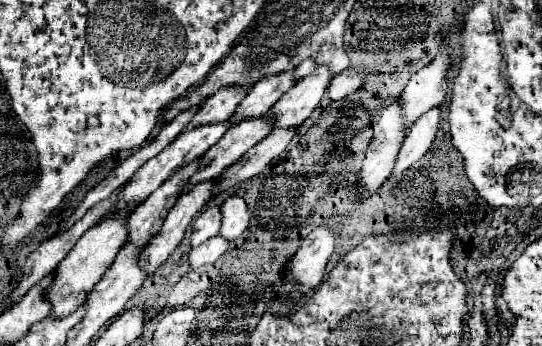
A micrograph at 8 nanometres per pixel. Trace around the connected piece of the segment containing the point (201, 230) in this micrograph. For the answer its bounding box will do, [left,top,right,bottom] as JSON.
[190,206,222,246]

